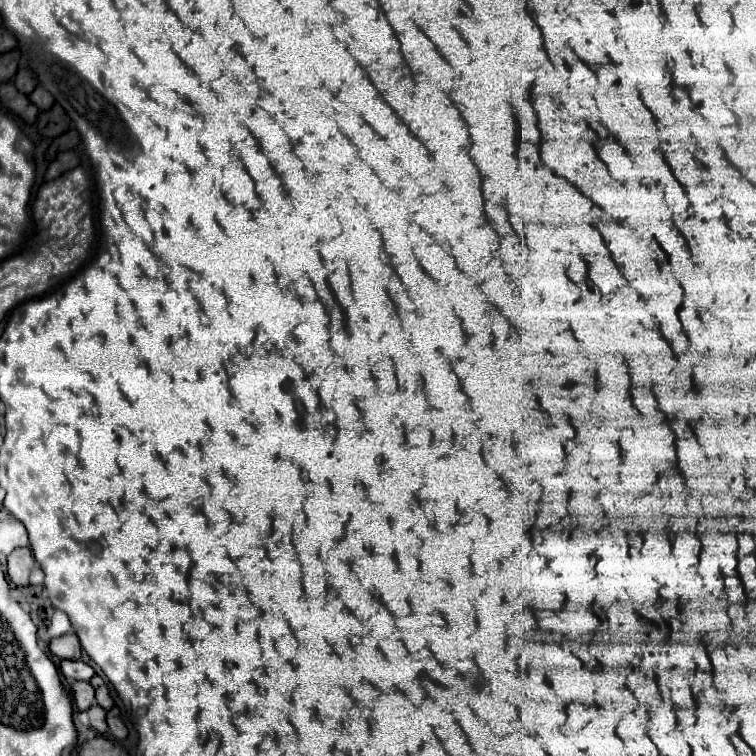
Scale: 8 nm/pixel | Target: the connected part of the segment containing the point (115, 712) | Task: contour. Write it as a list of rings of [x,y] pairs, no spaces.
[[[111,708],[107,712],[107,724],[109,724],[109,732],[111,732],[113,738],[117,738],[117,740],[127,738],[127,728],[119,718],[119,708]]]

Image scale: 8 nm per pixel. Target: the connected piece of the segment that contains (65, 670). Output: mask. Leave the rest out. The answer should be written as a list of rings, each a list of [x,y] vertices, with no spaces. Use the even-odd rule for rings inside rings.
[[[61,660],[59,664],[61,674],[71,680],[91,680],[93,678],[93,668],[87,666],[83,660]]]

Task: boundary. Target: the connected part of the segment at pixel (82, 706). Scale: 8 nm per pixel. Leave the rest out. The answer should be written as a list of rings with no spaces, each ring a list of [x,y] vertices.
[[[71,682],[71,698],[79,710],[87,710],[91,704],[95,704],[95,690],[89,682]]]

